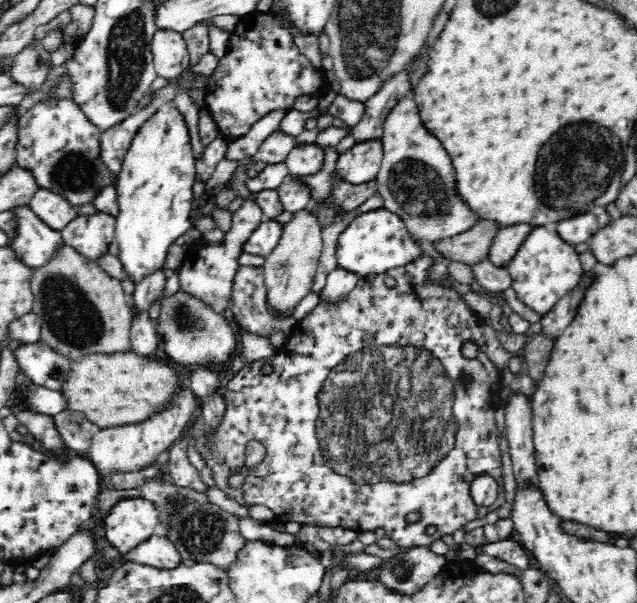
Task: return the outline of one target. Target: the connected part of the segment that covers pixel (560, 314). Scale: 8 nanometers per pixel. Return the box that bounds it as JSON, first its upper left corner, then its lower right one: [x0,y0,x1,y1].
[541,268,597,335]

